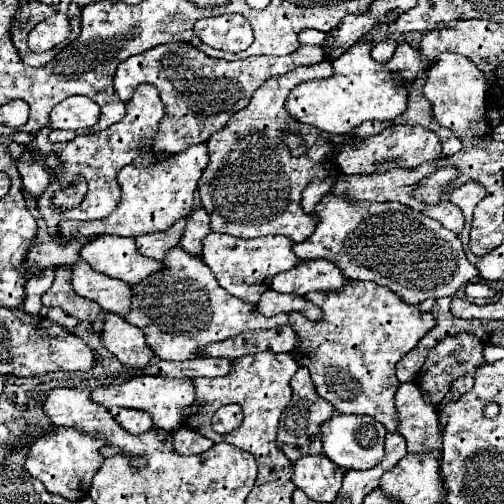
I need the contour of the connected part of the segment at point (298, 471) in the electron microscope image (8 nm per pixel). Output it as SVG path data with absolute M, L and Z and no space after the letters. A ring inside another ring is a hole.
M305 456L295 462L293 482L315 502L333 502L343 480L343 472L327 456Z

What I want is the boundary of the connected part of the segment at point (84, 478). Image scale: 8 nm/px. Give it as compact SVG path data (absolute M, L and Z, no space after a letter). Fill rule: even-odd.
M51 428L45 436L37 438L35 446L31 446L29 456L25 460L25 470L39 478L51 494L59 494L67 500L79 500L89 494L91 478L99 470L103 458L99 448L107 444L105 436L87 436L75 428Z

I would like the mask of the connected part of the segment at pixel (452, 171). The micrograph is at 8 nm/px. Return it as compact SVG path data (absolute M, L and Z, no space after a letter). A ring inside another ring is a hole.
M449 166L449 168L441 168L437 172L433 172L429 178L425 178L417 188L415 188L415 198L429 202L429 204L437 204L439 198L443 196L443 188L457 176L457 168Z

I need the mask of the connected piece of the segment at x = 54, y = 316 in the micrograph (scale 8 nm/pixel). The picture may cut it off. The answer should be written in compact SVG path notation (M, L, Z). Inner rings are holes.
M51 308L49 314L47 314L47 318L49 318L51 322L63 326L63 328L73 328L73 326L79 324L77 318L71 318L67 312L63 312L63 310L59 310L59 308Z

